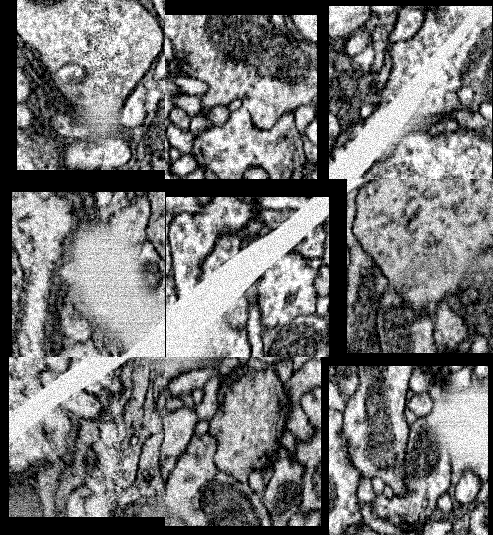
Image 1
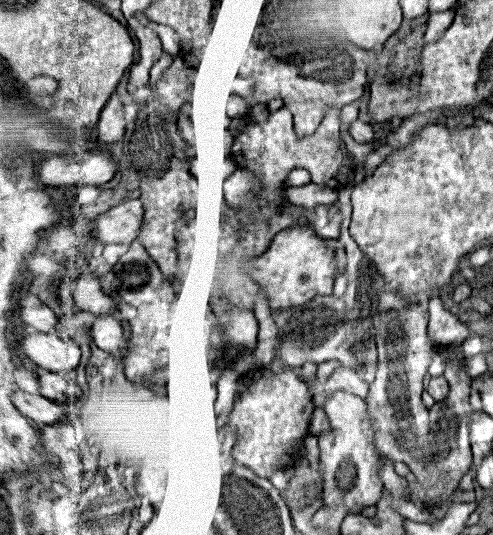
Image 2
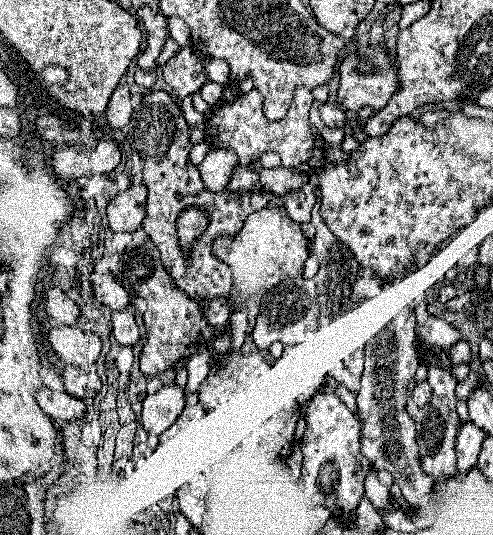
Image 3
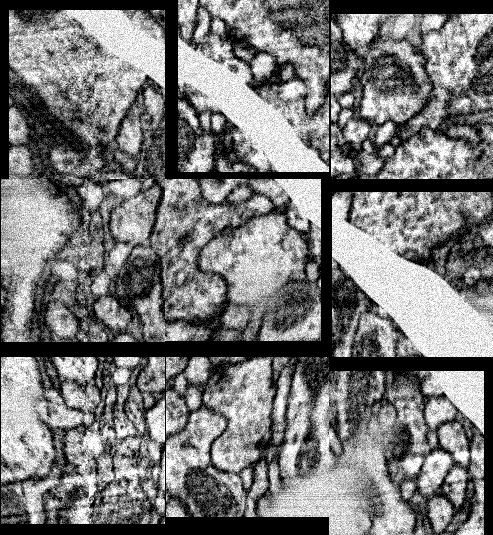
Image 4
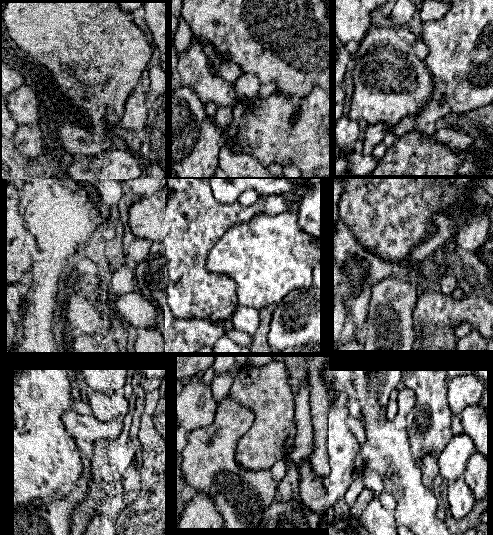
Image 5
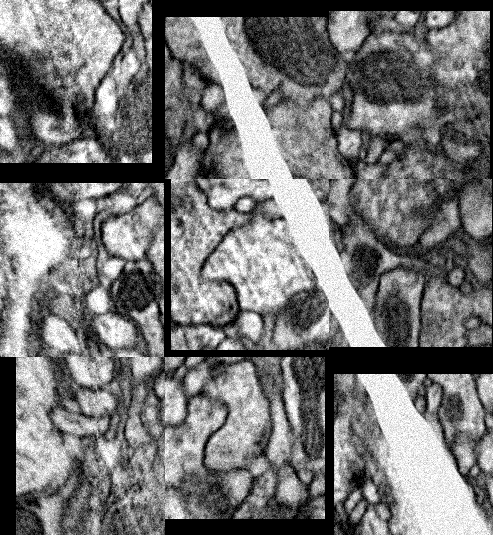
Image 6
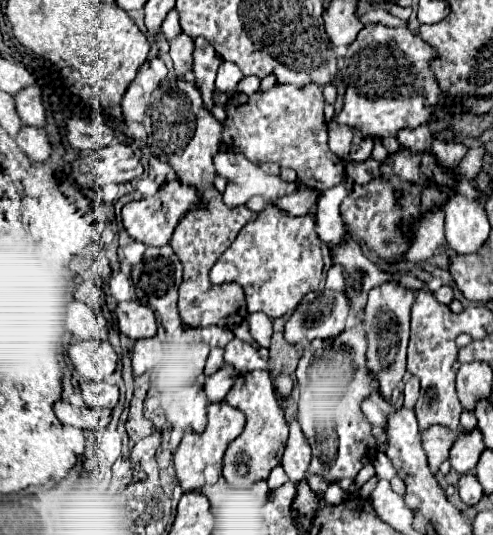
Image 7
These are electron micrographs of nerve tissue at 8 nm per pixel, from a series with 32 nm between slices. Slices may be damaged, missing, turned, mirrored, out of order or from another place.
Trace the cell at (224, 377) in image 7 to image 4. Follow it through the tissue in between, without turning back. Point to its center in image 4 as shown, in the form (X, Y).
(192, 397)

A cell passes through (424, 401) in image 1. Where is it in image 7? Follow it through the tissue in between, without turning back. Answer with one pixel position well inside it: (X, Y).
(412, 388)

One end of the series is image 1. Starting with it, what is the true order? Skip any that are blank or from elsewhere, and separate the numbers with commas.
1, 2, 3, 4, 5, 6, 7

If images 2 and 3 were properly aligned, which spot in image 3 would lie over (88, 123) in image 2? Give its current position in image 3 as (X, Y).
(95, 113)

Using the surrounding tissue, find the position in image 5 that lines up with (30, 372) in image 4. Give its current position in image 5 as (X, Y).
(57, 382)

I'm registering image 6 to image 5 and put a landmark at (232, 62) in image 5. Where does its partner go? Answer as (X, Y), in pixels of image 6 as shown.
(213, 86)

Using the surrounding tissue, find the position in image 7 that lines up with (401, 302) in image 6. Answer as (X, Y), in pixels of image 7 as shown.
(390, 318)

